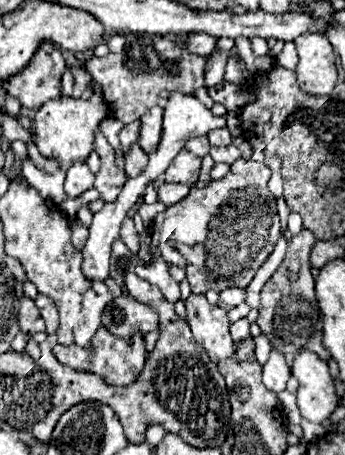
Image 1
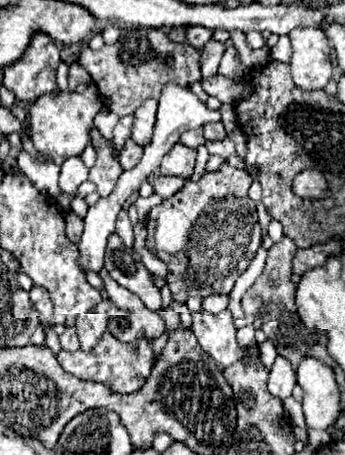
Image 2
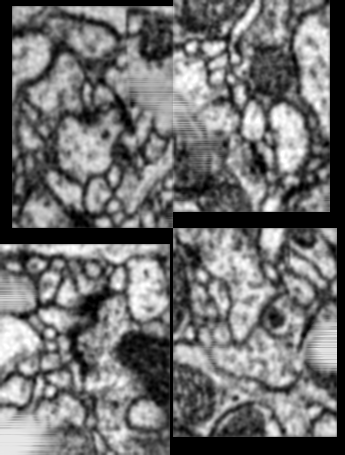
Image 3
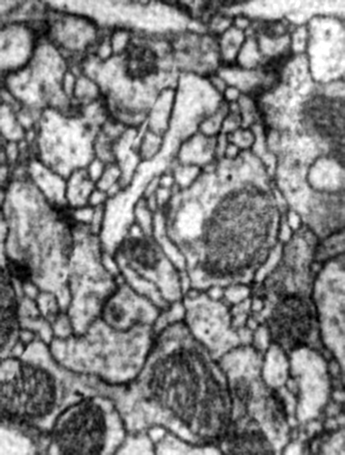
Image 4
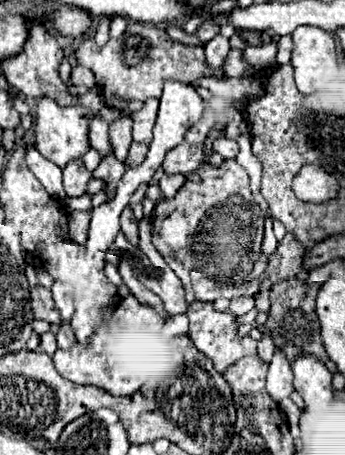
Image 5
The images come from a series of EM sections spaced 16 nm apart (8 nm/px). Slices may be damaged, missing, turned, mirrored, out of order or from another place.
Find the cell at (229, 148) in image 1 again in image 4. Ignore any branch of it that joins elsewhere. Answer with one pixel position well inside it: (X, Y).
(244, 138)

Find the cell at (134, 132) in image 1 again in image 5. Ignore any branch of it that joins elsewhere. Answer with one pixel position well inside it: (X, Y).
(121, 134)

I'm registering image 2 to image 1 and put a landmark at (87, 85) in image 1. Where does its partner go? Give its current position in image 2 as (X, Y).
(81, 78)

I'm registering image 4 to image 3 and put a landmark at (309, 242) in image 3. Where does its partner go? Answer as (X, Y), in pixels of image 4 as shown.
(152, 263)

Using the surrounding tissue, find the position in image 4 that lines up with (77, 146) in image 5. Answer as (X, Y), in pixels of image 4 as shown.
(80, 158)

